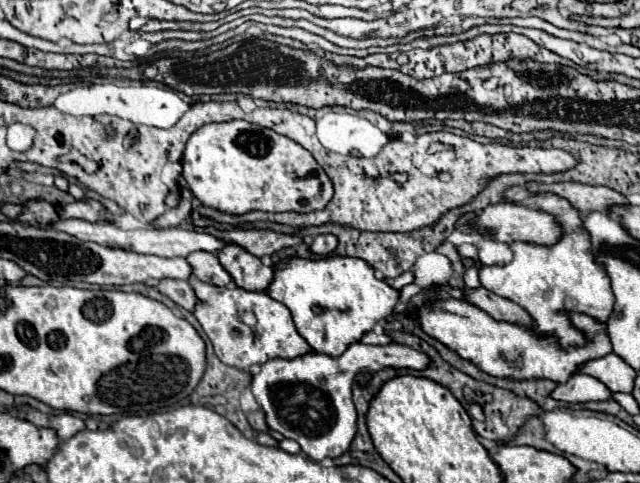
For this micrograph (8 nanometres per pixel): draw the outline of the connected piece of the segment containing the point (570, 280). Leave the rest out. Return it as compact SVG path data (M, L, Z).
M508 187L504 191L504 201L508 203L524 203L532 199L540 211L552 215L558 225L562 227L562 235L554 245L536 245L536 243L522 243L514 241L512 261L510 263L496 263L496 265L480 265L478 277L480 283L514 303L518 303L526 313L534 319L538 333L552 333L560 339L564 347L568 345L584 345L584 335L572 327L568 319L568 311L586 313L600 321L606 321L612 313L614 295L610 289L610 277L606 267L594 257L590 235L582 225L580 211L574 209L564 197L556 193L532 193L524 187Z

